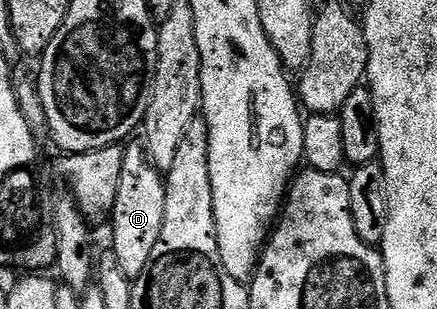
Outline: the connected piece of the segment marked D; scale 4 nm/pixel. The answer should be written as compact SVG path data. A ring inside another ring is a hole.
M143 144L128 145L122 159L122 179L118 179L118 199L112 208L112 245L110 252L118 259L118 267L126 271L129 279L142 275L150 254L154 252L154 243L162 235L162 219L166 215L166 187L161 170L152 165L148 150Z

